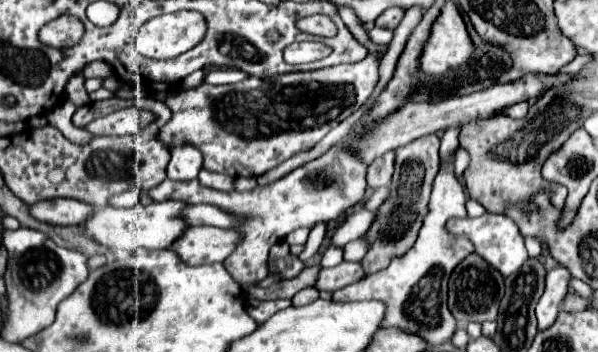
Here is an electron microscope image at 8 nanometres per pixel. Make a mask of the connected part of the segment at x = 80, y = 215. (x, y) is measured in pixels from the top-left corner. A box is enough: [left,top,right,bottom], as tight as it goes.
[29,198,93,226]

